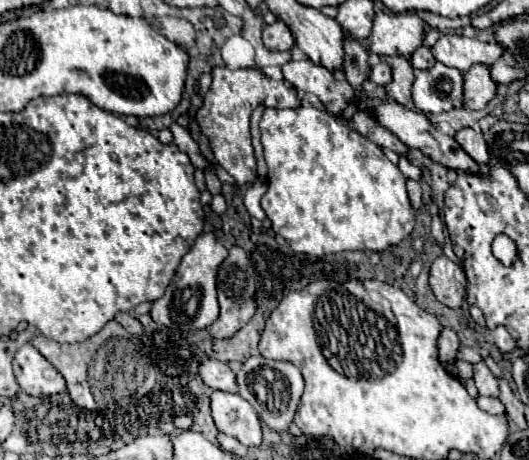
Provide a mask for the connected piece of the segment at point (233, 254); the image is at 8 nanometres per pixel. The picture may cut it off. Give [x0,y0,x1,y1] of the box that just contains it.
[208,245,256,339]

